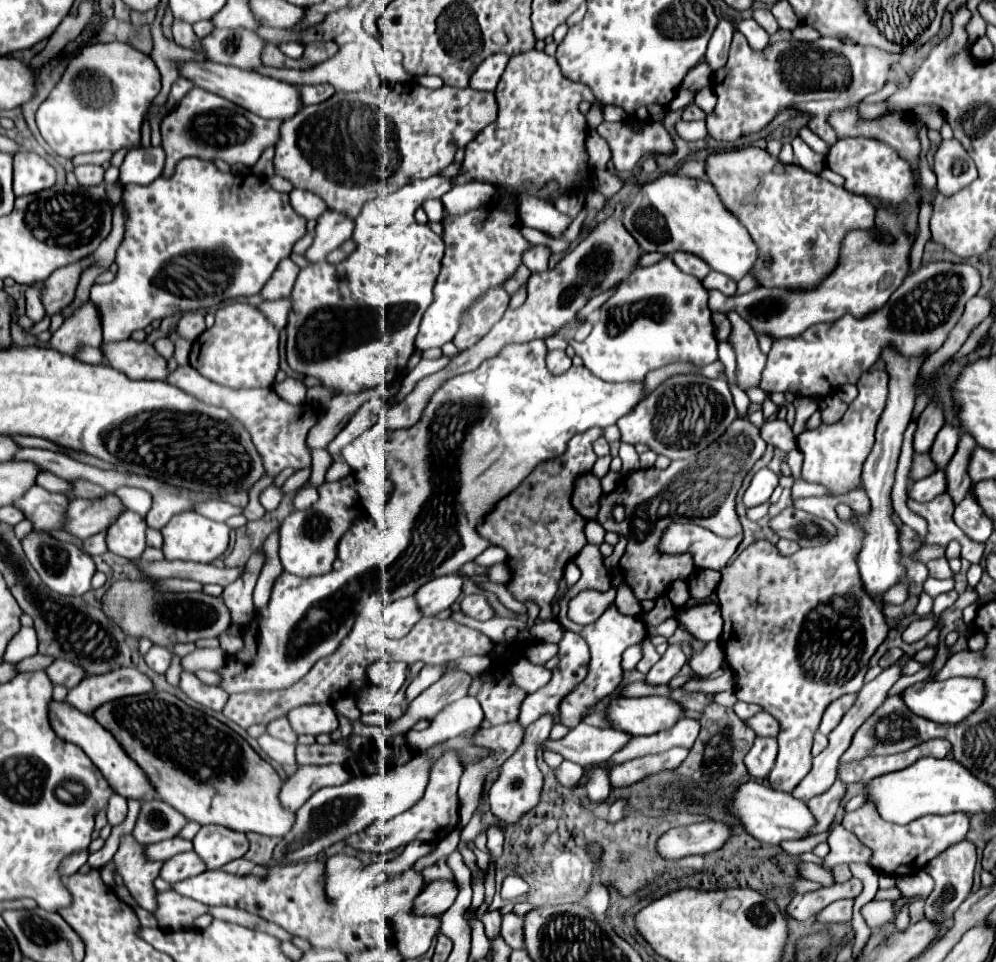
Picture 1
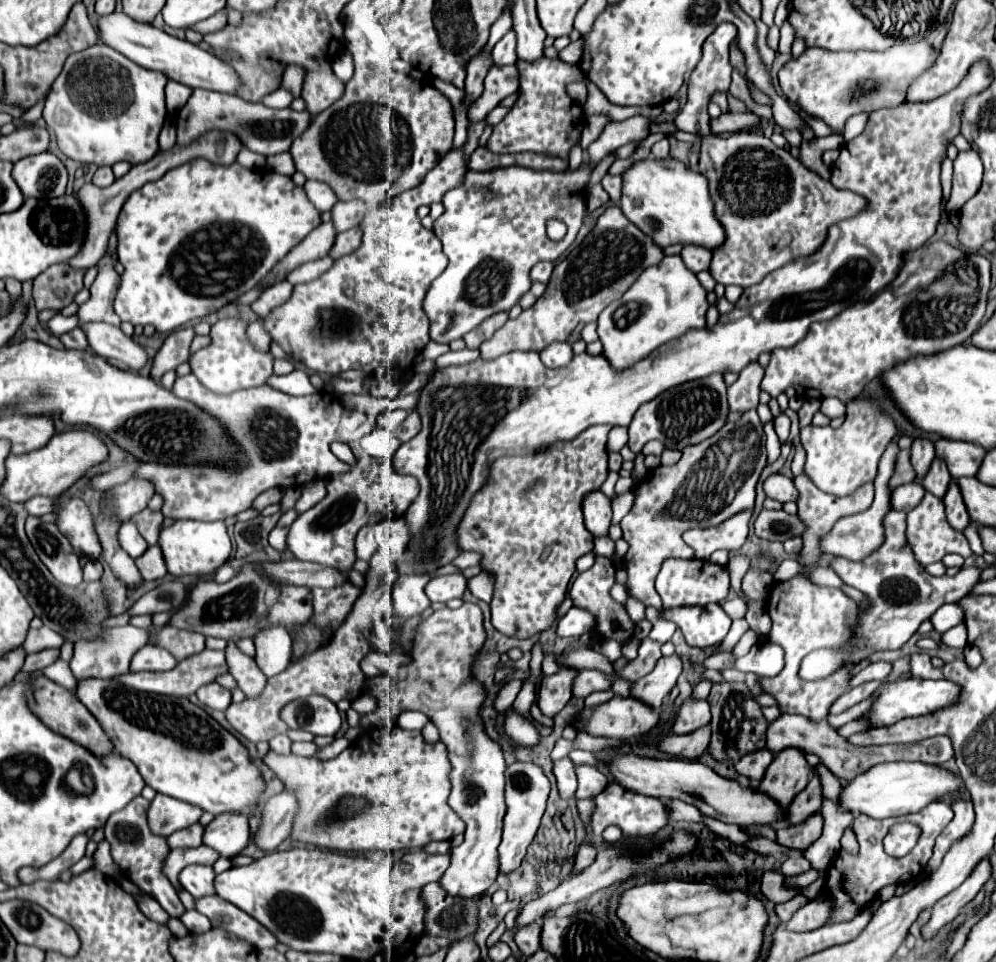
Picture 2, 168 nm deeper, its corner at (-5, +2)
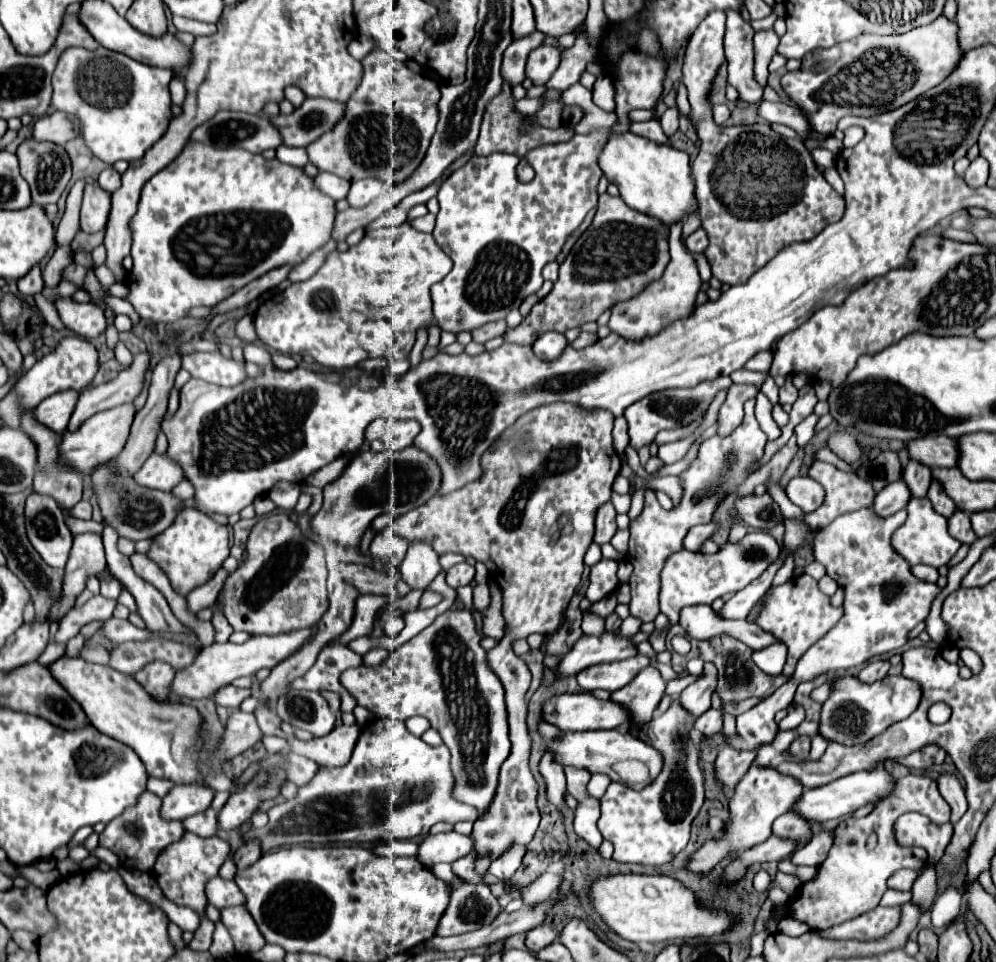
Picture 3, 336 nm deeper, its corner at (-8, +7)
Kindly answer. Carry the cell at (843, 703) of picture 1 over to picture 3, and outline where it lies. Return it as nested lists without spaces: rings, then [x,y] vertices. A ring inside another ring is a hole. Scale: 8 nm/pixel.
[[[876,660],[876,662],[870,662],[868,666],[864,666],[858,674],[858,678],[862,682],[876,682],[876,680],[882,680],[890,670],[890,662],[888,660]]]

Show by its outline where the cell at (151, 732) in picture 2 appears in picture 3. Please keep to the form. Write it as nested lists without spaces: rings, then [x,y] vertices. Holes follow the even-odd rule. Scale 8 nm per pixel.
[[[62,656],[56,662],[52,662],[48,666],[48,670],[52,672],[52,678],[56,682],[60,682],[62,688],[84,708],[84,714],[94,728],[98,728],[102,734],[106,734],[110,738],[116,738],[116,740],[128,744],[130,748],[134,748],[134,752],[144,760],[150,776],[168,778],[168,780],[174,780],[176,784],[202,784],[200,772],[196,770],[202,718],[196,712],[196,708],[186,706],[186,704],[178,704],[174,700],[156,702],[134,678],[130,678],[130,676],[110,668],[110,666],[92,664],[80,656],[78,658]]]

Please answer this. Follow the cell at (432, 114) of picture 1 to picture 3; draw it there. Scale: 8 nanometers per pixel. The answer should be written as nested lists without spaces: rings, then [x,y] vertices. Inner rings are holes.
[[[392,6],[370,16],[358,16],[354,12],[354,17],[359,32],[371,35],[376,49],[362,60],[364,78],[348,100],[344,118],[332,132],[312,142],[306,150],[310,162],[322,172],[332,172],[346,180],[380,178],[386,184],[398,184],[406,180],[426,156],[438,122],[436,102],[440,100],[440,90],[428,76],[416,74],[407,67],[410,58],[398,48]]]

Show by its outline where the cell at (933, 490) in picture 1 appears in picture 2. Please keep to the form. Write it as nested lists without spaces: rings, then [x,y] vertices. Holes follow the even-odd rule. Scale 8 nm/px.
[[[913,481],[909,485],[901,485],[901,487],[893,489],[893,493],[891,493],[891,505],[893,505],[893,509],[907,513],[907,511],[911,511],[913,507],[917,507],[921,503],[923,495],[925,495],[923,485]]]

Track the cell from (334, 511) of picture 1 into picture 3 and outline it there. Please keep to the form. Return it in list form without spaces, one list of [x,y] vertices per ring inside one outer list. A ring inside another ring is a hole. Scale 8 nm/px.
[[[410,446],[400,454],[384,452],[358,452],[338,480],[330,482],[324,488],[324,504],[320,512],[312,518],[312,528],[318,536],[330,538],[342,546],[356,546],[364,530],[370,522],[382,512],[392,514],[392,518],[418,508],[432,496],[436,496],[440,488],[440,468],[436,468],[436,460],[420,448]]]

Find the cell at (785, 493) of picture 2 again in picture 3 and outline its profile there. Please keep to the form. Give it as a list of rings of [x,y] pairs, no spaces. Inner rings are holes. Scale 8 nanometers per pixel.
[[[808,476],[792,478],[790,484],[786,486],[786,494],[788,494],[790,502],[800,506],[806,514],[814,512],[824,502],[824,488]]]

